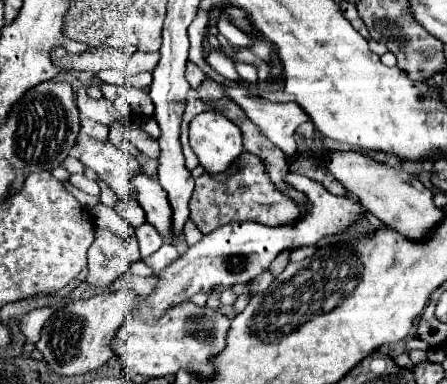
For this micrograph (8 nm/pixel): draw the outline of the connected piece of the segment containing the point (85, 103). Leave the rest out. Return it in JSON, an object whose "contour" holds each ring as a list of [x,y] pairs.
{"contour":[[[81,87],[77,91],[77,105],[83,117],[93,119],[97,123],[103,123],[107,127],[111,127],[117,119],[115,119],[115,109],[111,105],[111,101],[107,99],[91,99],[85,91],[85,87]]]}

